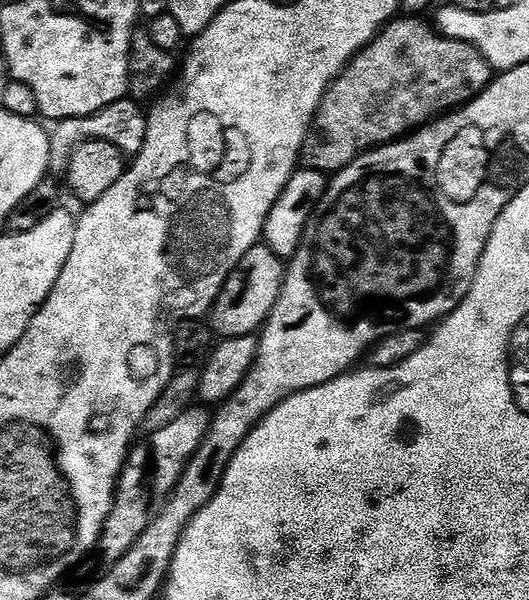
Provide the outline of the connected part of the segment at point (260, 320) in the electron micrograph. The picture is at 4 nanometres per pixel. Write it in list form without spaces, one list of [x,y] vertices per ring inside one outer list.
[[[254,244],[249,254],[245,254],[245,258],[237,262],[225,286],[219,291],[219,297],[209,313],[212,333],[224,340],[255,336],[266,324],[273,306],[277,306],[277,298],[283,289],[284,275],[284,261],[280,260],[277,254],[273,254],[273,250],[269,250],[266,244]]]

